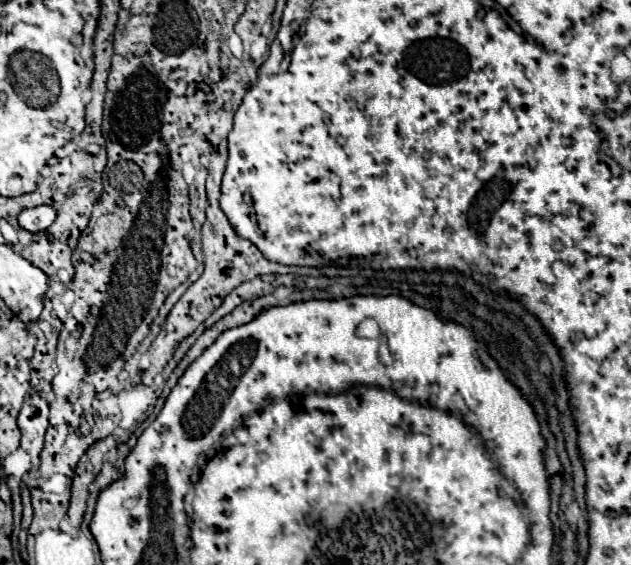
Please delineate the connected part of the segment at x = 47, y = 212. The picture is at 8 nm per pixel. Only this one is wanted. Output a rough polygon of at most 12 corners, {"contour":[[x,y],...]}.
{"contour":[[48,205],[24,209],[18,215],[22,229],[38,233],[48,229],[56,211]]}

